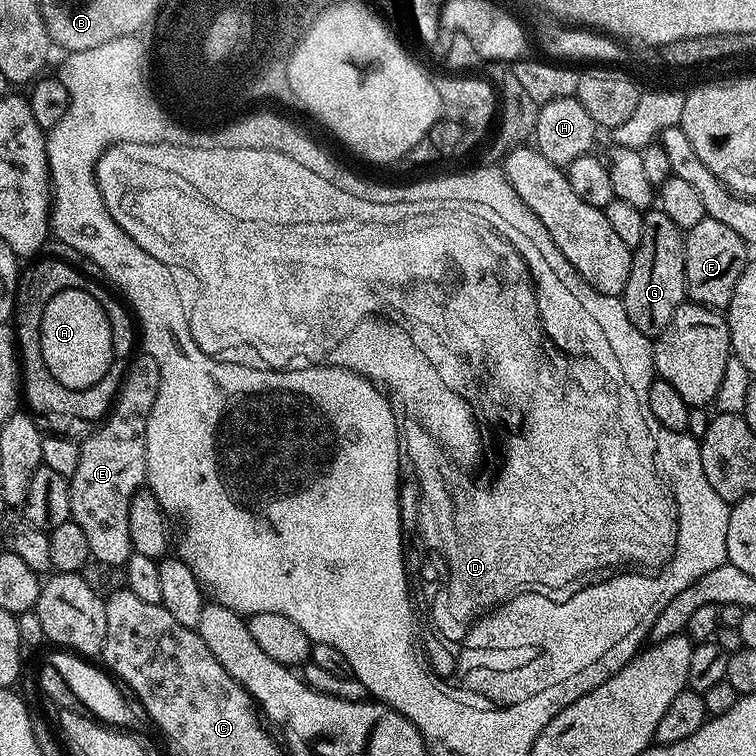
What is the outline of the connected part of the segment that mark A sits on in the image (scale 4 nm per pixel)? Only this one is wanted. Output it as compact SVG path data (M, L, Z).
M84 289L64 290L46 302L40 323L40 345L46 370L67 388L91 390L112 368L112 321L102 310L100 297Z

